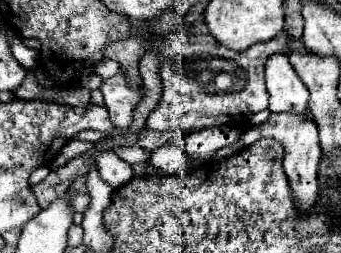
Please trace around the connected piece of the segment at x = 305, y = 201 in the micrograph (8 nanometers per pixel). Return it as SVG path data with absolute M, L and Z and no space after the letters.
M270 113L270 119L242 133L242 143L250 145L252 141L266 139L266 137L276 139L284 147L284 171L290 179L290 187L294 191L298 211L300 213L312 211L314 201L316 201L316 187L318 187L318 165L322 159L322 149L318 143L318 129L316 129L314 119L310 115L304 115L304 119L296 119L296 115Z

